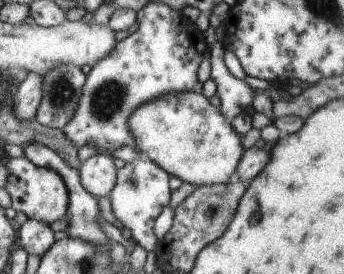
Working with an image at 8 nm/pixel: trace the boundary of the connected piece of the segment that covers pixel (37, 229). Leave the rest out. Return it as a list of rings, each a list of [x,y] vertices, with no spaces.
[[[28,219],[22,226],[17,226],[22,249],[32,256],[42,258],[56,241],[54,232],[47,223],[36,219]]]

